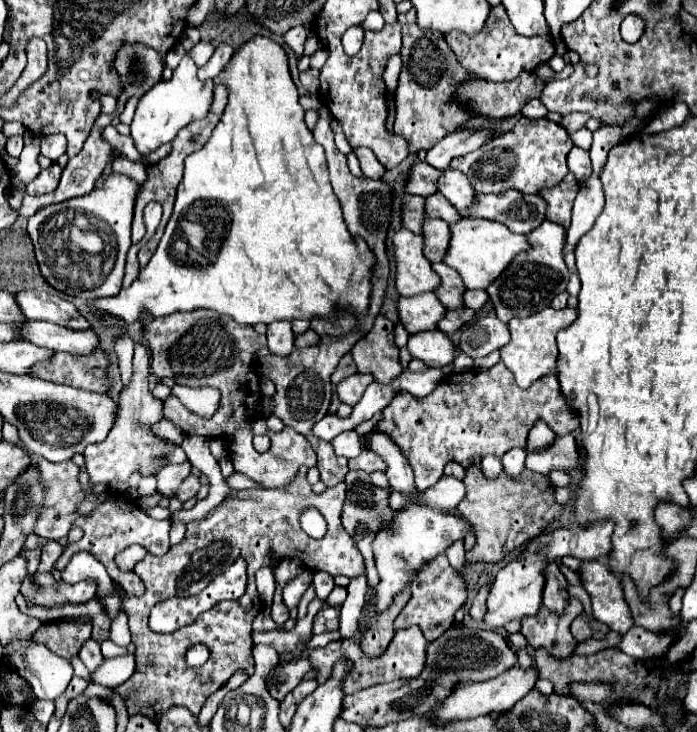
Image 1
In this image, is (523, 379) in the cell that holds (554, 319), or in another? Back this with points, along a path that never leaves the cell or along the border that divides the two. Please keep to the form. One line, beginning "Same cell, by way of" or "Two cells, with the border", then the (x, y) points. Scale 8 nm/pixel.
Same cell, by way of (545, 349)

